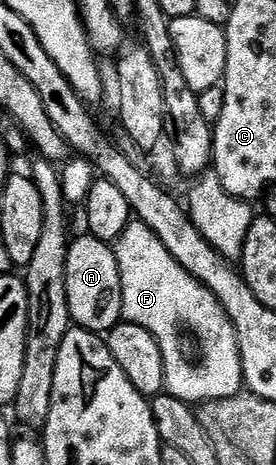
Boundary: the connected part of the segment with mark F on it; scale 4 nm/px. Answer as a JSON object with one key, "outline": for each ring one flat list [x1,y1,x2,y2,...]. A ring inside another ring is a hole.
{"outline":[[131,223,113,246,118,260,122,284,122,315,131,325,148,330,160,347,166,376,165,392,171,397,191,403,224,401,243,392,242,356,234,324,220,307,220,303,174,259,166,247,152,235,147,225]]}

